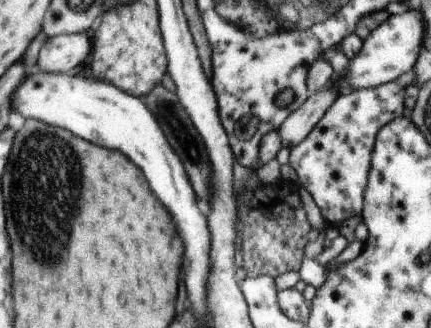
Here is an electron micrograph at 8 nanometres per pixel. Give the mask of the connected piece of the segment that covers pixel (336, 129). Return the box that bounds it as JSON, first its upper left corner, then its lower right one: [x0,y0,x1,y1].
[288,80,407,228]

